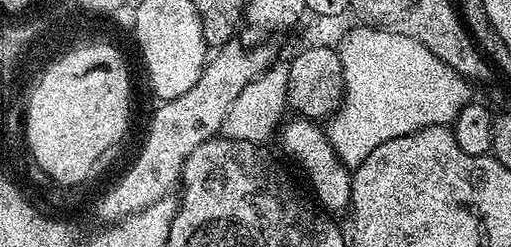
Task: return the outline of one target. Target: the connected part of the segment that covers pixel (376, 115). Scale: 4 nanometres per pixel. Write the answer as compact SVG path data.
M355 24L355 27L337 42L345 97L338 110L331 115L326 127L331 146L348 168L360 166L385 140L417 132L426 126L451 126L455 117L472 101L472 83L458 74L449 64L443 63L424 44L400 33L376 29L374 26Z

